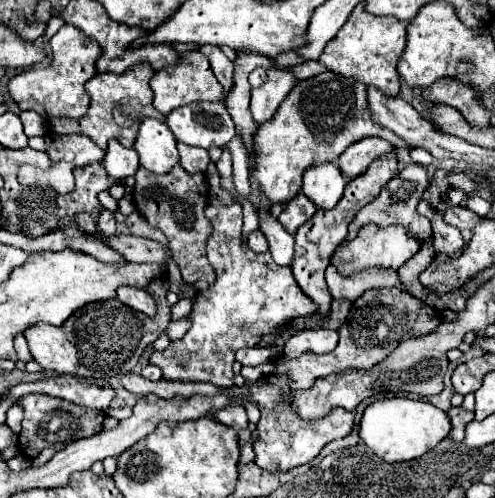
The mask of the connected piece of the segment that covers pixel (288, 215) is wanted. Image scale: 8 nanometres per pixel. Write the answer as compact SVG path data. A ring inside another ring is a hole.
M300 192L296 198L292 198L292 200L284 206L284 210L282 210L282 214L278 216L278 220L280 220L280 224L284 226L286 232L296 234L298 226L302 226L306 220L310 220L310 218L314 216L314 212L316 212L316 206Z

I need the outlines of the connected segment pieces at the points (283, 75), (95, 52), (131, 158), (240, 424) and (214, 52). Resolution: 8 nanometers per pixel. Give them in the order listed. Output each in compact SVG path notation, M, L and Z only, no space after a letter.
M268 70L268 82L260 88L252 88L250 112L256 124L264 124L274 118L280 102L292 90L296 78L286 70Z
M64 24L54 36L52 36L52 64L50 66L36 66L30 70L16 74L10 84L10 96L18 104L20 110L34 110L42 118L82 118L88 110L88 94L84 90L84 84L96 76L96 60L100 58L102 50L100 46L84 36L76 26Z
M110 140L102 166L106 168L108 176L112 176L116 180L124 180L124 178L136 174L138 154L134 148L124 148L118 140Z
M232 402L232 406L224 406L220 410L216 410L216 416L214 416L218 422L234 428L234 430L240 430L240 428L248 428L248 416L246 416L246 410L242 404L238 402Z
M206 44L206 46L200 46L200 52L202 52L204 56L208 56L214 76L218 78L218 82L220 82L220 84L224 86L224 90L228 92L228 90L232 88L232 70L234 70L232 60L228 60L218 46Z

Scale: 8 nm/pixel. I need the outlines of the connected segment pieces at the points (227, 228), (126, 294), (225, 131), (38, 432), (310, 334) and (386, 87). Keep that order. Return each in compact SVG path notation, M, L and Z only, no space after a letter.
M210 198L206 218L212 224L212 236L208 238L206 252L210 264L218 272L218 280L208 286L208 290L196 294L198 298L192 308L192 328L182 340L170 342L166 352L160 352L160 370L166 380L202 380L226 388L234 384L232 364L238 348L254 348L264 334L270 334L288 318L310 316L316 312L316 304L300 290L290 266L278 266L272 262L268 252L256 254L242 244L240 202L220 206L220 202Z
M122 286L118 290L118 300L138 312L144 312L146 316L154 316L156 314L156 302L154 298L144 290L144 288L128 288Z
M224 102L180 106L168 114L166 124L178 142L206 150L210 146L226 146L236 136Z
M28 394L28 396L20 396L16 400L16 404L22 406L22 410L24 410L18 446L20 446L22 454L26 454L28 458L36 458L48 446L62 450L70 442L74 442L78 438L94 436L102 430L104 412L94 410L94 408L86 408L86 406L76 406L76 404L66 402L62 398L54 398L54 396L46 396L46 394Z
M326 328L300 330L300 332L294 332L292 338L286 342L284 356L298 358L304 352L328 354L330 350L336 348L336 342L338 342L338 332L334 330L326 330Z
M360 2L348 16L344 28L340 28L336 38L328 42L328 46L320 56L320 62L332 72L356 78L358 82L364 82L368 86L374 84L388 96L398 96L400 76L396 72L396 62L400 60L406 46L406 28L408 22L404 20L396 20L392 16L380 18L368 14L364 10L364 2Z

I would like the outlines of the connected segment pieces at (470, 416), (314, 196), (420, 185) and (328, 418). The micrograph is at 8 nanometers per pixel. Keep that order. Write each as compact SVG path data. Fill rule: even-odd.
M452 408L448 412L448 416L450 416L450 422L452 422L452 432L450 432L452 440L456 440L456 442L464 440L466 424L474 420L474 412L466 412L464 408Z
M320 164L312 166L302 176L302 192L324 210L330 210L342 198L342 192L348 184L348 178L340 172L336 164Z
M410 164L410 166L406 166L404 170L400 170L400 174L394 176L394 178L382 188L382 192L378 194L378 198L376 198L374 202L370 202L368 206L364 206L364 208L356 214L354 222L350 224L348 240L356 238L358 230L360 230L364 224L372 222L372 224L378 224L378 226L382 226L382 228L384 228L384 226L390 226L390 224L402 224L402 226L406 226L412 234L416 234L416 236L424 242L424 238L428 238L428 234L432 234L432 232L430 232L432 228L430 228L428 218L424 218L424 216L420 216L420 214L416 212L416 206L418 206L418 202L422 200L422 194L424 194L424 190L428 188L428 184L430 184L430 176L428 176L428 170L426 170L424 166L420 166L420 164Z
M286 404L272 410L264 408L260 412L262 416L258 422L258 440L254 444L254 452L256 452L256 464L270 472L276 472L276 470L286 472L294 466L302 466L314 460L328 442L348 436L354 424L354 412L348 412L344 408L332 408L324 418L316 418L316 420L300 418Z

